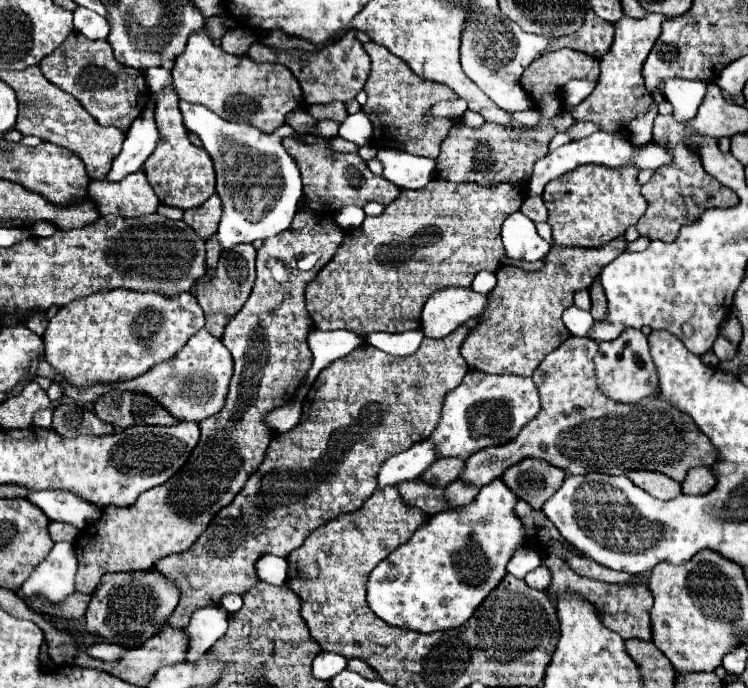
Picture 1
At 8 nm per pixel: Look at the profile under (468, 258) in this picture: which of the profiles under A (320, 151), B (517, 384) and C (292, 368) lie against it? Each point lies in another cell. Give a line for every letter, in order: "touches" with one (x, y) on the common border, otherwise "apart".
A: touches (394, 199)
B: apart
C: touches (315, 277)

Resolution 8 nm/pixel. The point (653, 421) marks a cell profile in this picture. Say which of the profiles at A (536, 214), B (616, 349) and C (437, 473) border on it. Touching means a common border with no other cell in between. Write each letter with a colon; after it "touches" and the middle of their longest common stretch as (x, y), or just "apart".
A: apart
B: touches (607, 395)
C: touches (463, 468)

